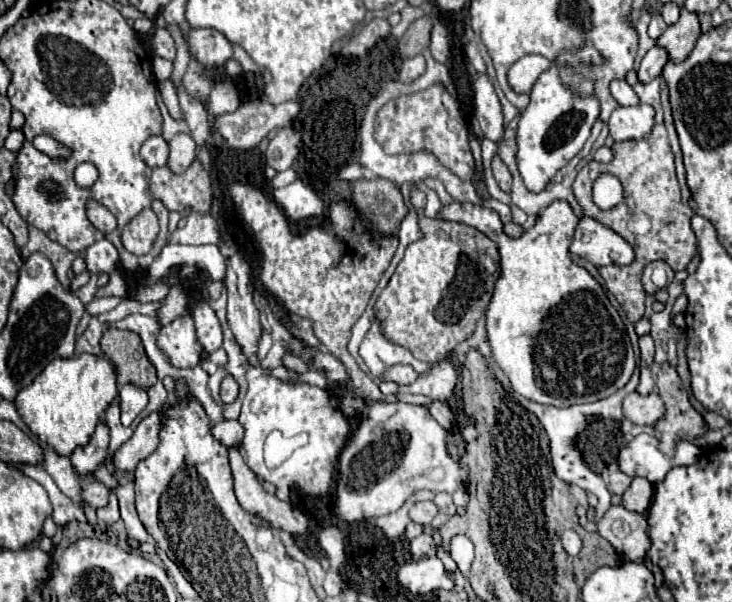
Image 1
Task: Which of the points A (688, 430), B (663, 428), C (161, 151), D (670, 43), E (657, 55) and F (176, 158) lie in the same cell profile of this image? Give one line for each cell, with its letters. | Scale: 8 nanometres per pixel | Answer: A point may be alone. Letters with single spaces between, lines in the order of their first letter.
A B
C
D
E
F

